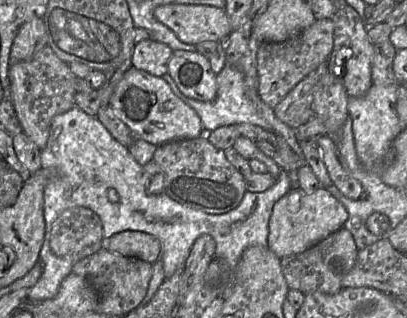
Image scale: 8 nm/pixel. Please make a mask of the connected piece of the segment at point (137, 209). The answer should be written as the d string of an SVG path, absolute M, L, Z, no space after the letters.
M76 106L53 118L49 139L45 148L41 150L41 164L42 168L46 170L48 178L43 196L46 231L38 261L43 266L43 272L35 286L29 290L29 301L41 302L54 298L62 281L72 273L73 264L102 248L103 241L86 247L77 254L68 256L56 256L51 251L49 241L54 221L66 209L78 206L91 209L100 217L105 239L126 230L145 232L158 238L162 246L160 259L163 263L165 278L169 278L178 270L184 269L191 248L198 237L205 234L210 235L216 242L215 256L223 259L231 270L230 283L223 293L224 300L230 297L234 289L234 273L243 252L251 246L267 246L269 221L275 203L291 190L299 190L299 188L293 189L293 181L288 172L283 171L275 185L267 191L261 193L247 191L237 208L225 214L207 214L176 202L166 193L152 195L147 192L143 166L153 160L157 148L158 146L141 138L136 138L129 148L123 146L110 134L96 116L90 116Z

